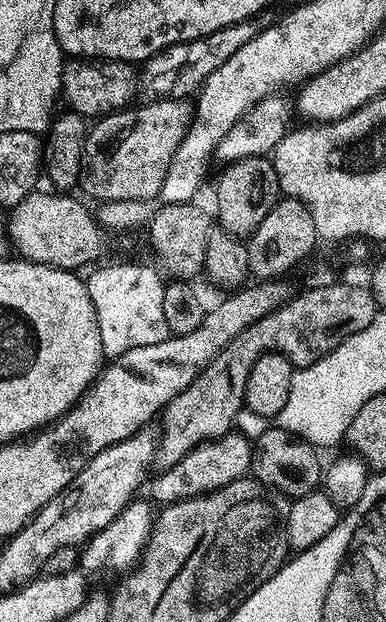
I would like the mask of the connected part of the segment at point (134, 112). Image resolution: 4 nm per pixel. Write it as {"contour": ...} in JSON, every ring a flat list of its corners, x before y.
{"contour":[[150,99,147,105,107,113,89,126,84,158,84,189,98,200,149,202,164,187,166,173,190,130,192,105,186,99]]}

